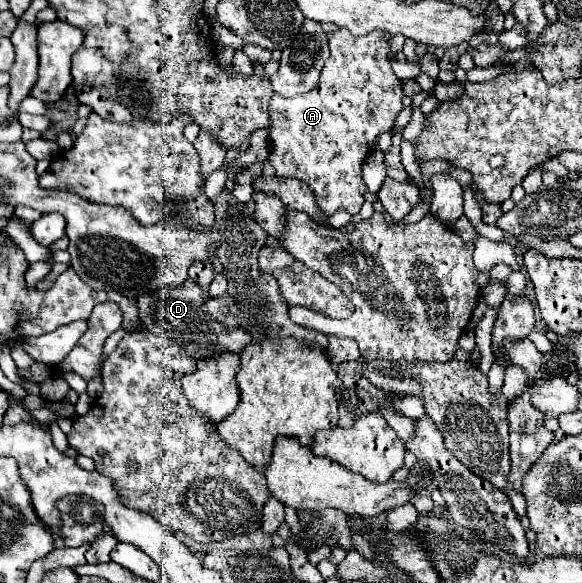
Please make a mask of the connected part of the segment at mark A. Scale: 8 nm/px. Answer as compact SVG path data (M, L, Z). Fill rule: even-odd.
M338 29L328 35L330 57L322 69L320 85L300 97L270 99L270 163L276 169L276 177L296 177L310 185L316 195L316 203L324 213L332 215L338 209L346 209L352 215L360 213L364 203L366 185L362 181L362 163L373 148L380 133L392 131L398 113L404 109L404 89L400 79L392 71L390 61L390 33L372 31L362 37L354 37L348 29Z

